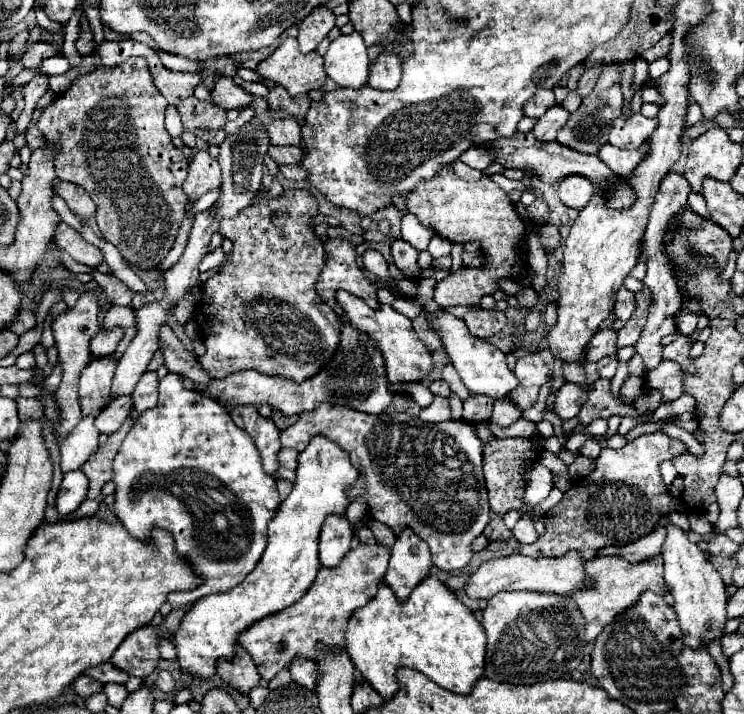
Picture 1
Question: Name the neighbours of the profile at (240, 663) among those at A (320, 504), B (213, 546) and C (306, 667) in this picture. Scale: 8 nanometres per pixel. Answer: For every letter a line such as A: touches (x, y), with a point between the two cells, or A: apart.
A: touches (226, 659)
B: apart
C: apart

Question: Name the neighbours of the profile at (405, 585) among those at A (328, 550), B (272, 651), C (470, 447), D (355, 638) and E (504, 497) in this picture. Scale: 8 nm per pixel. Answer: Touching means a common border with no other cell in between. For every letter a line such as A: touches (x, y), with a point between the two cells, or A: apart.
A: apart
B: touches (387, 566)
C: touches (421, 539)
D: touches (410, 593)
E: apart

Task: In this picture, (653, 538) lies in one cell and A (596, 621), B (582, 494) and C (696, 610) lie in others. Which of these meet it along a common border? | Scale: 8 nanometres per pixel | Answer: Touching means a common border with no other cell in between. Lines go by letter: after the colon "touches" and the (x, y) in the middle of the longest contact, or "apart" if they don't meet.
A: touches (637, 561)
B: touches (637, 539)
C: touches (664, 539)

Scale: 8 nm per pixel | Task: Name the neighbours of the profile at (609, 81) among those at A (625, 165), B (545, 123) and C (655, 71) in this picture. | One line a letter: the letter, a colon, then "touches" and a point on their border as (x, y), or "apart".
A: touches (601, 147)
B: touches (562, 127)
C: apart

